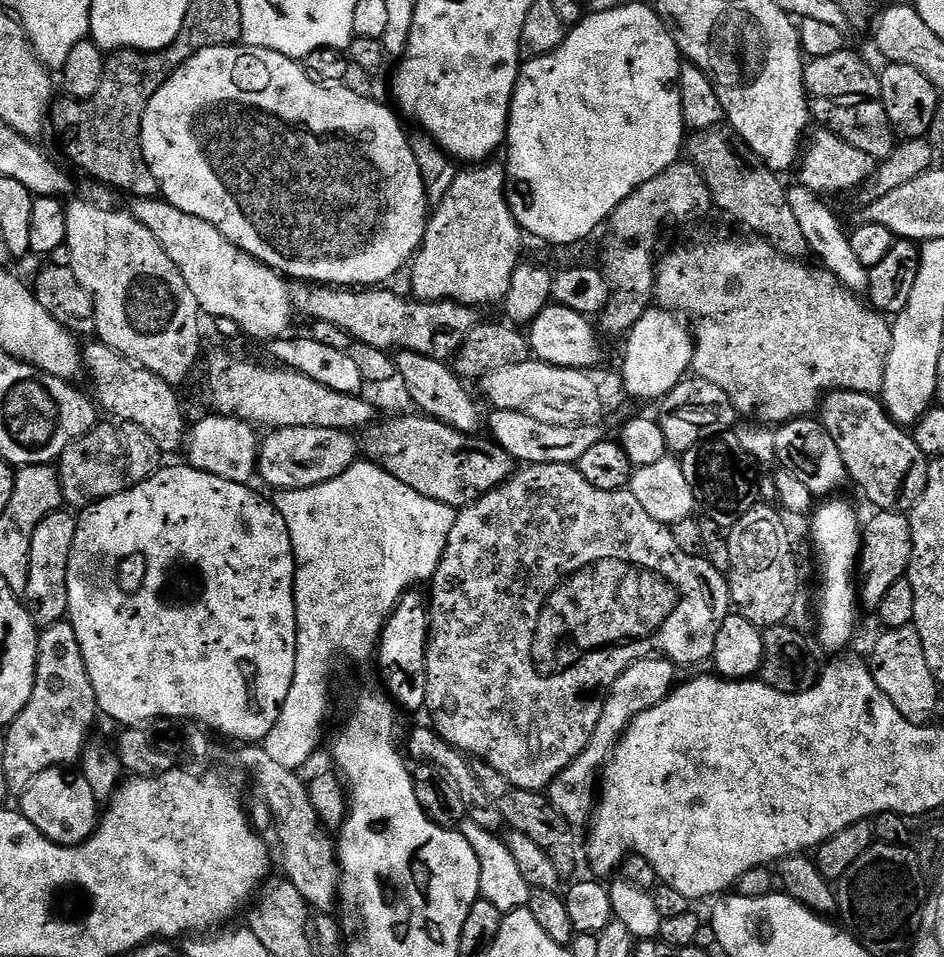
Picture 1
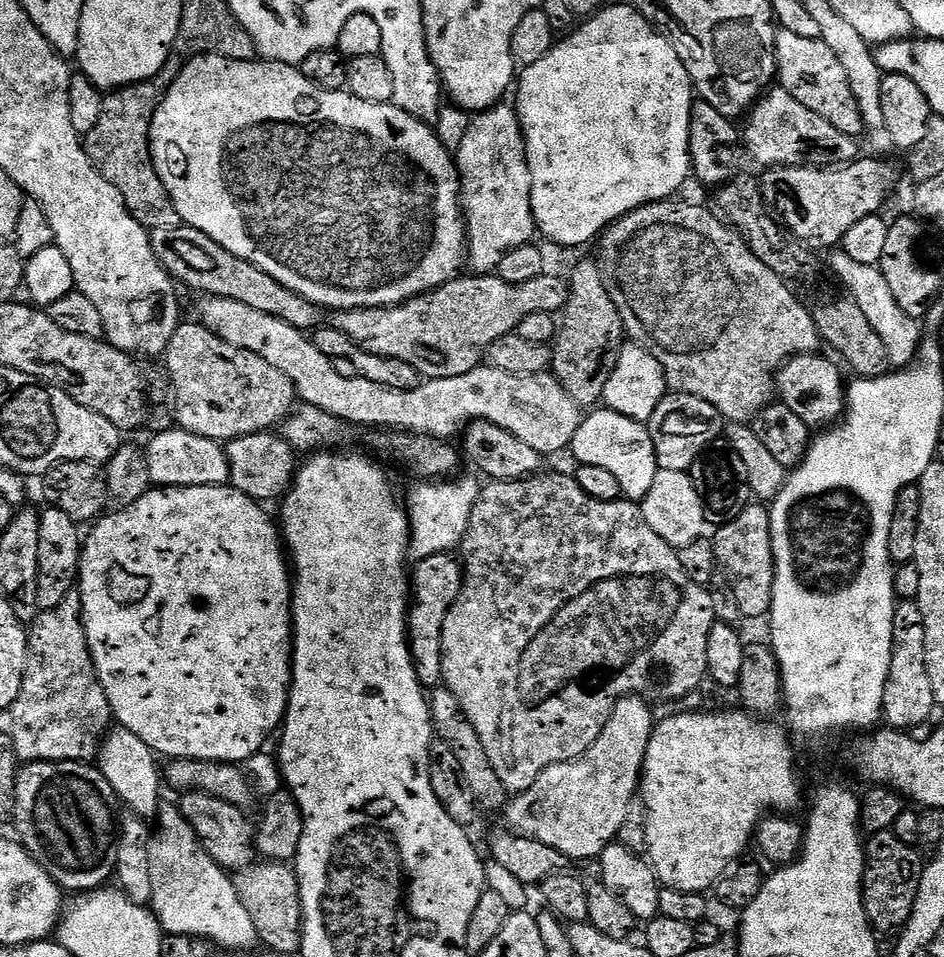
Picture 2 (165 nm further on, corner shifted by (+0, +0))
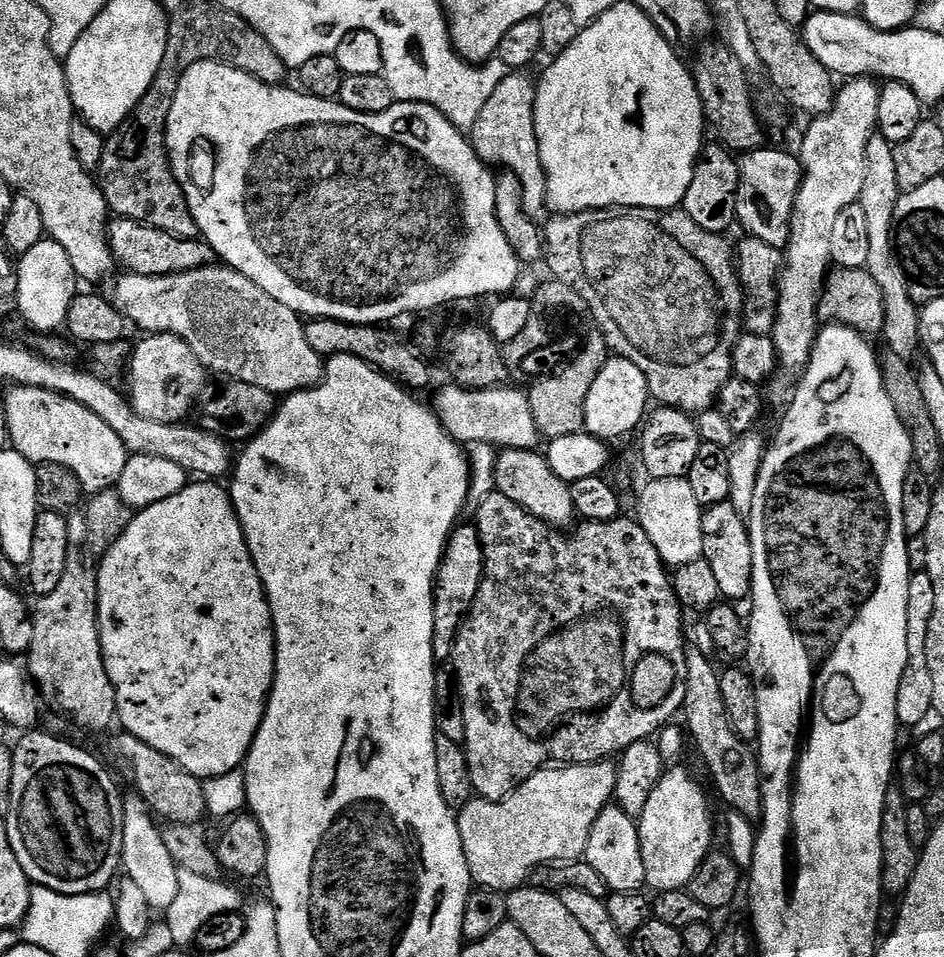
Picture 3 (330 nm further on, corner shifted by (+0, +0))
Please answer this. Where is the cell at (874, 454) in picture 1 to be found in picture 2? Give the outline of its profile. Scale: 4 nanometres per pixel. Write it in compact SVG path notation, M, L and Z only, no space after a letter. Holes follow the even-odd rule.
M820 355L791 356L780 365L774 376L774 392L779 403L790 406L790 410L794 410L810 430L831 425L846 408L846 379L840 373L841 365L835 359L827 360Z

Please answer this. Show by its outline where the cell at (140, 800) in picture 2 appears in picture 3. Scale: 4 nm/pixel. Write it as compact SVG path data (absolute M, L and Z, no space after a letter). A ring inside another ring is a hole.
M129 795L124 802L123 814L123 858L121 865L127 879L137 883L149 900L153 911L165 912L174 902L180 881L180 869L166 849L163 831L156 828L157 821L148 811L140 796Z

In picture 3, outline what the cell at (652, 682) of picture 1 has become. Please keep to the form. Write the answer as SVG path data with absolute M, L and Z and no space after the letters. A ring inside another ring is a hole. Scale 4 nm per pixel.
M611 759L599 760L593 764L545 766L524 784L516 787L505 800L474 798L459 809L456 825L462 838L466 862L470 866L473 885L507 894L525 887L538 868L579 861L587 850L594 822L604 808L613 803L616 794L616 767Z

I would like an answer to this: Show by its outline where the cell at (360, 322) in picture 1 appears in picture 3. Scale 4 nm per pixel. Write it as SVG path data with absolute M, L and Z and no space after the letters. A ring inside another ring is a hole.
M123 218L109 219L108 245L119 267L124 268L125 273L138 276L168 276L171 272L198 270L214 260L212 247L203 239L183 240L174 234L166 234L166 230Z

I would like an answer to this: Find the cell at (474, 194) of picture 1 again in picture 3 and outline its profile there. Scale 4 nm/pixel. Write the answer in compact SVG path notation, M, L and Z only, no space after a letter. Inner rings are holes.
M524 70L509 71L502 82L498 82L498 90L490 94L482 114L478 114L478 122L470 130L472 148L484 161L485 165L501 164L504 170L516 173L522 186L524 209L534 221L541 219L540 215L548 208L548 183L540 157L538 138L534 130L534 102L536 101L537 81L528 77Z

